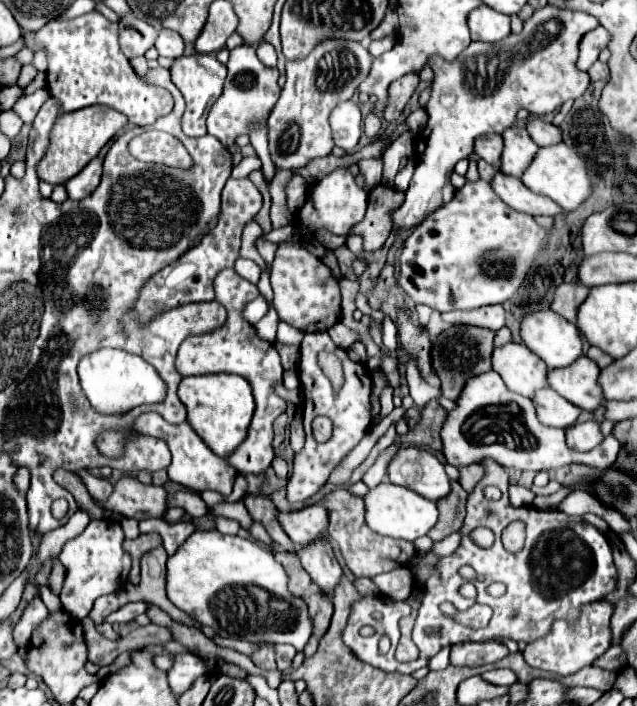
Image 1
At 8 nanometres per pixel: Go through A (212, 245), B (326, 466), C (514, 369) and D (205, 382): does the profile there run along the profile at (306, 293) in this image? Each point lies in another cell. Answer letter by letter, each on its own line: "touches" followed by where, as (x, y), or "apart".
A: apart
B: touches (315, 331)
C: apart
D: apart

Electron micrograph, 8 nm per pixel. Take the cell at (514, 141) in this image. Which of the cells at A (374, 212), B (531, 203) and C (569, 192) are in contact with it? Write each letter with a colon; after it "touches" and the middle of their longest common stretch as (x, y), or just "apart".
A: apart
B: touches (509, 175)
C: touches (530, 163)

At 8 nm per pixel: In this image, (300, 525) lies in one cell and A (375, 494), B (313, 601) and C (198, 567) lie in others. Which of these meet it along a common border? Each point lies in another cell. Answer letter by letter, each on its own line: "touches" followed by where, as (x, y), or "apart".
A: apart
B: apart
C: apart

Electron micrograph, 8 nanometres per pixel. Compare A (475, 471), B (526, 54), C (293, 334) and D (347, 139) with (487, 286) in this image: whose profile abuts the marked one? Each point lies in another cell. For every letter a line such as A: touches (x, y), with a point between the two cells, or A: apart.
A: apart
B: touches (433, 211)
C: apart
D: apart

